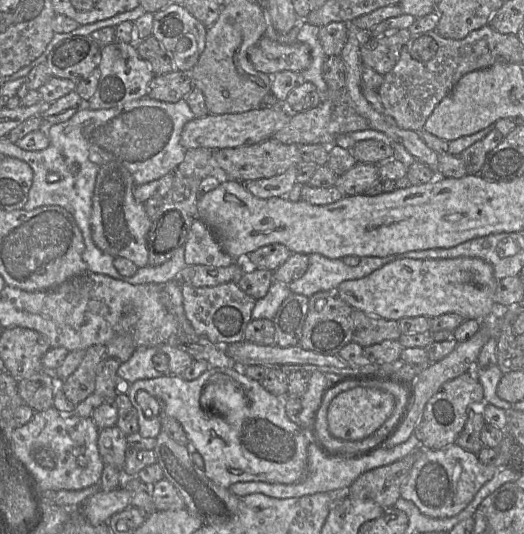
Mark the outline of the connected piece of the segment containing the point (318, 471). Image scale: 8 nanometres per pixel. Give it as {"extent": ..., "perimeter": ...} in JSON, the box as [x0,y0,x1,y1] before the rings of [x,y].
{"extent":[229,435,419,498],"perimeter":[[[412,435],[406,442],[393,448],[378,448],[369,455],[360,458],[328,458],[324,456],[310,440],[308,445],[307,473],[302,480],[293,484],[267,483],[262,481],[238,481],[231,484],[229,489],[239,497],[252,493],[261,493],[274,498],[292,498],[348,488],[361,474],[374,468],[389,465],[401,460],[418,447],[419,440],[415,435]]]}

